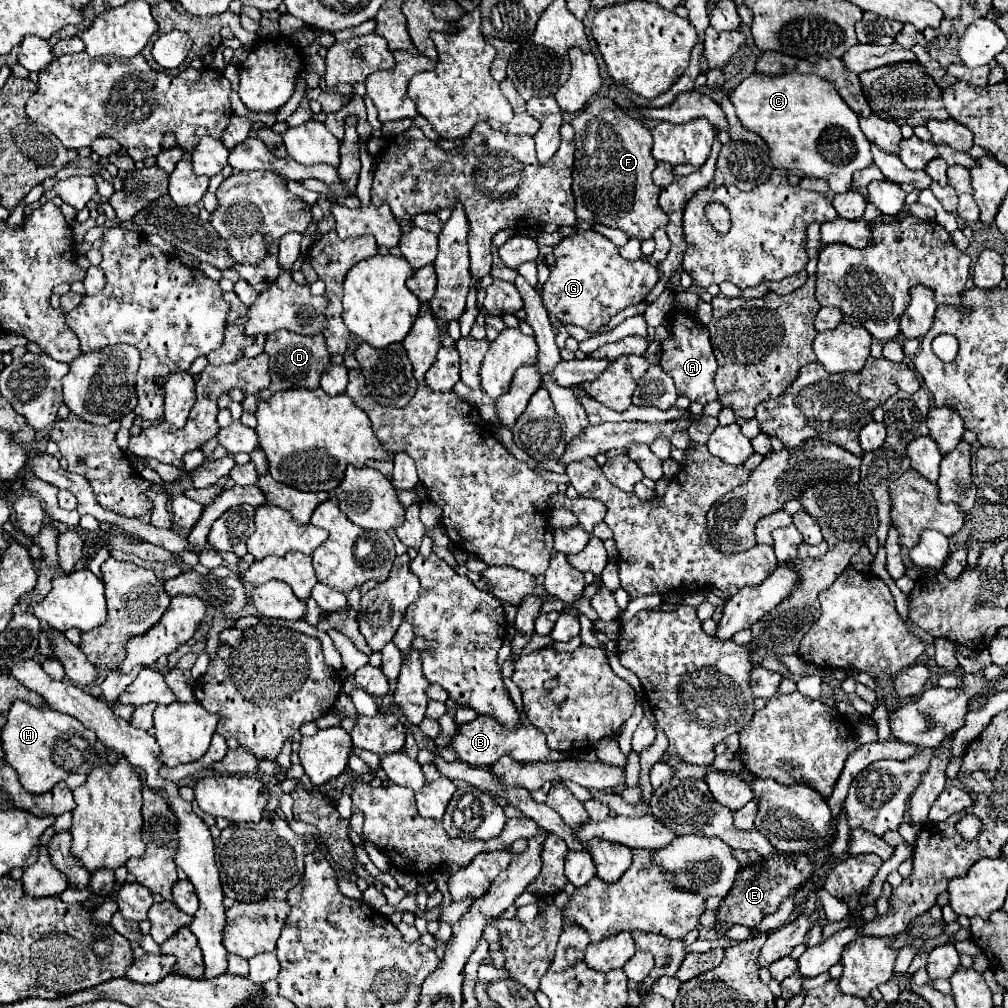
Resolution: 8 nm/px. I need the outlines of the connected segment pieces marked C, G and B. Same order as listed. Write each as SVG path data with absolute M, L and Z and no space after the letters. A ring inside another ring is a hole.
M751 74L729 98L741 124L759 134L771 148L775 168L801 170L805 176L827 180L833 192L847 192L853 172L873 164L869 140L859 128L859 116L835 92L831 82L815 74Z
M595 230L563 238L553 248L553 258L555 262L549 266L551 276L541 288L543 304L559 322L581 326L589 332L597 332L601 324L607 324L609 318L627 306L643 302L657 284L657 270L649 258L639 258L635 262L621 258L619 246Z
M477 716L473 722L459 726L457 734L453 736L451 748L463 762L477 768L491 768L491 764L495 764L495 760L505 754L519 762L561 762L567 758L567 754L547 748L545 736L543 732L539 732L539 728L525 724L519 724L515 728L503 728L499 720L491 720L491 716Z

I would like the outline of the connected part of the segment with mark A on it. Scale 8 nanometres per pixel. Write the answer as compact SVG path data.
M677 312L671 318L671 334L667 340L661 342L659 366L675 380L677 392L681 396L687 396L691 402L707 404L711 400L717 400L717 390L715 390L717 360L715 360L715 354L709 342L707 326L703 326L693 314Z

